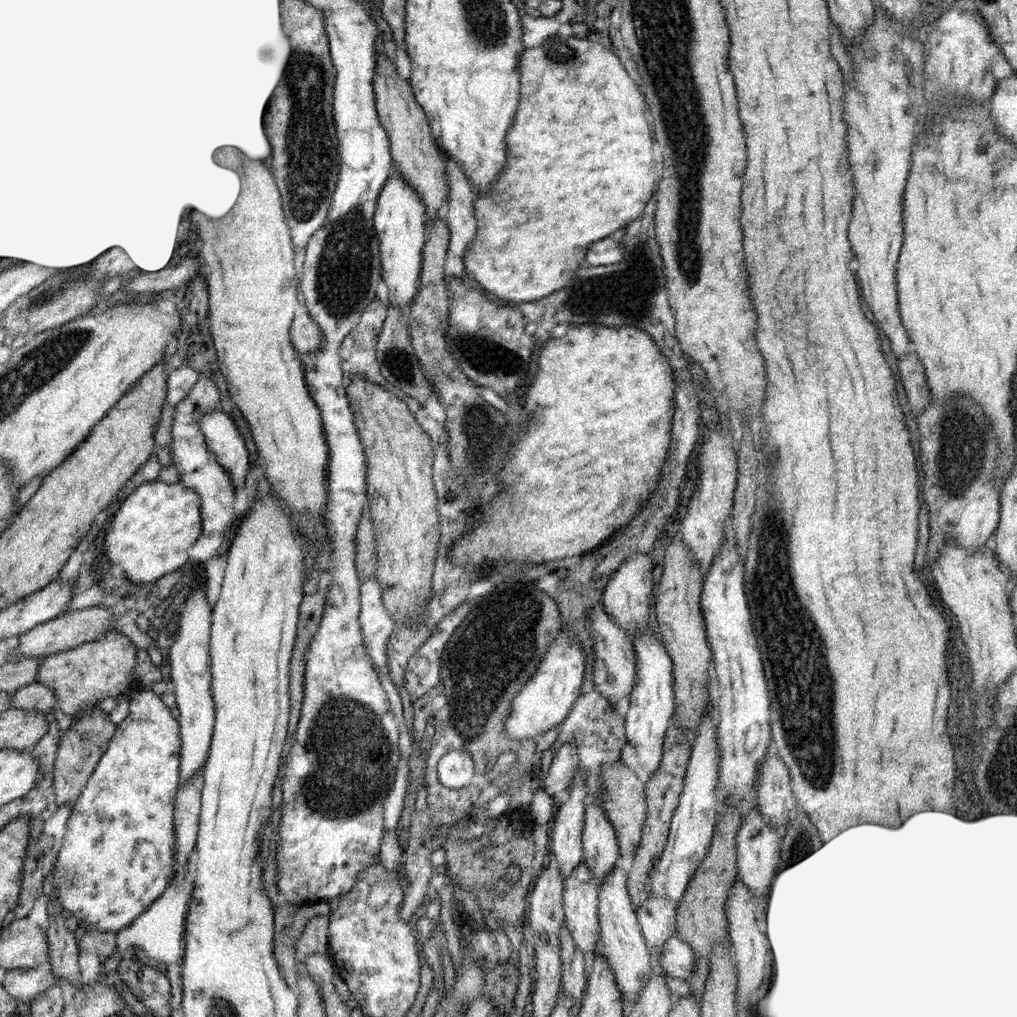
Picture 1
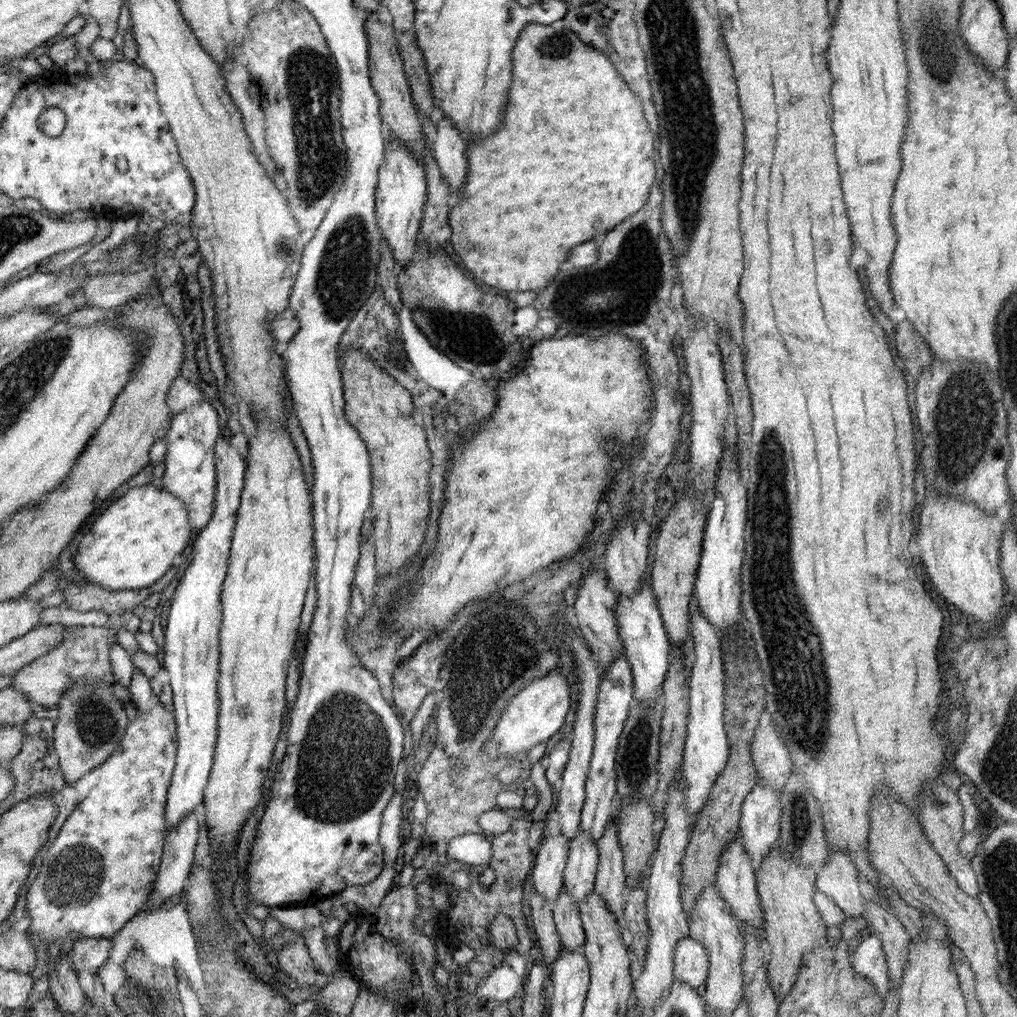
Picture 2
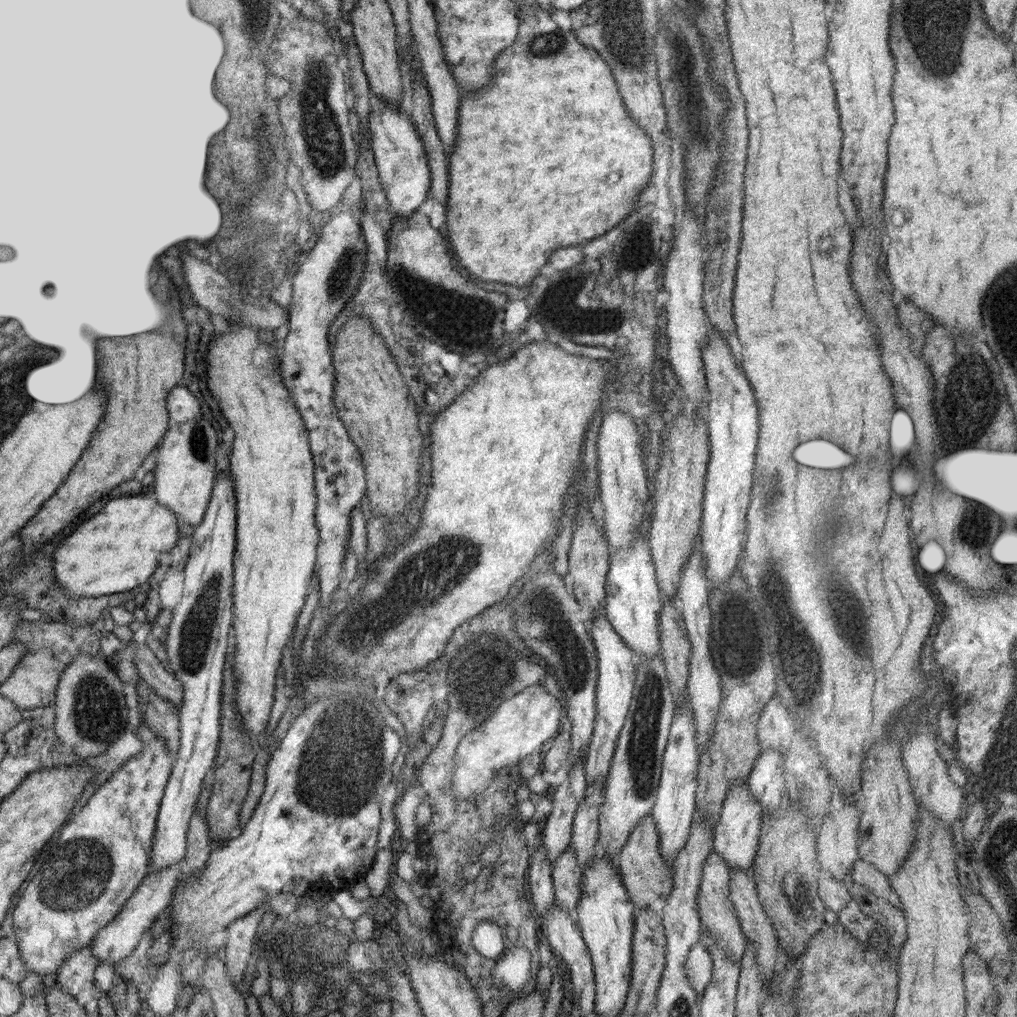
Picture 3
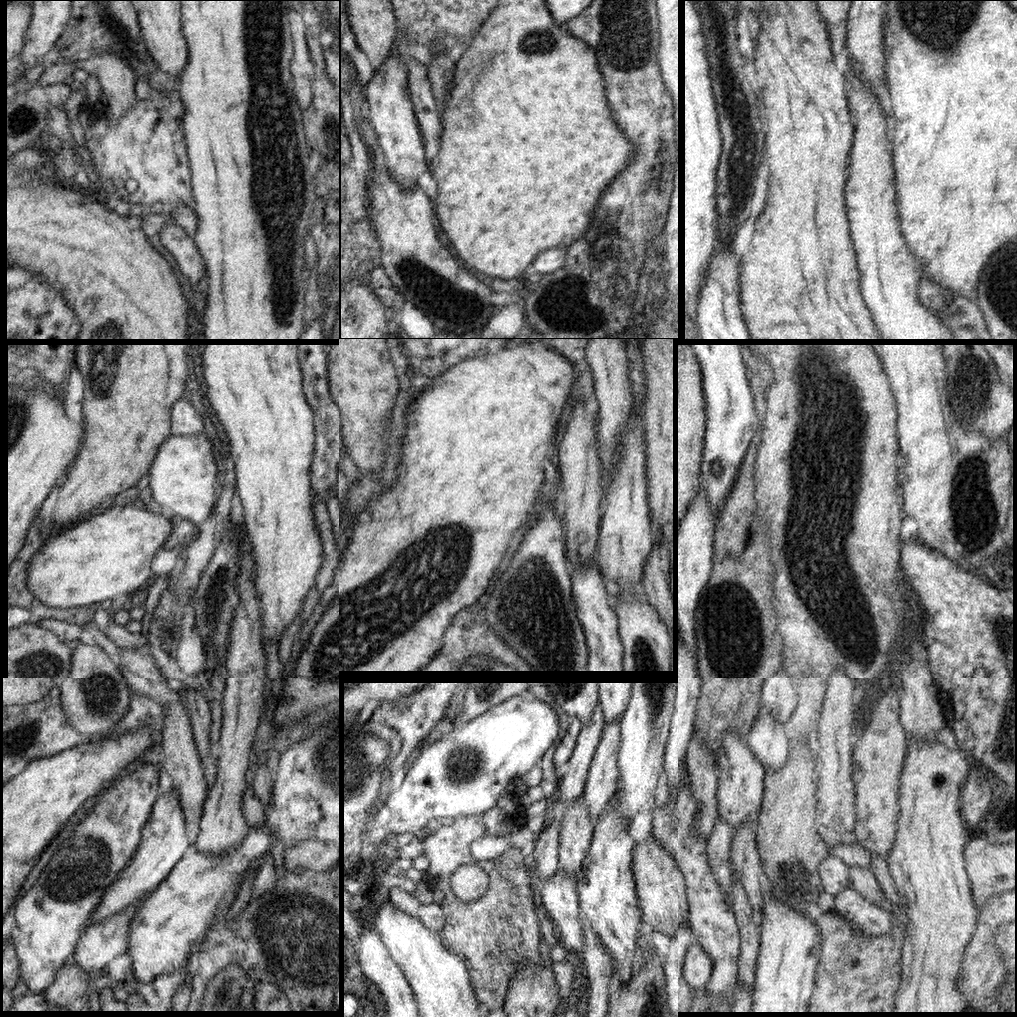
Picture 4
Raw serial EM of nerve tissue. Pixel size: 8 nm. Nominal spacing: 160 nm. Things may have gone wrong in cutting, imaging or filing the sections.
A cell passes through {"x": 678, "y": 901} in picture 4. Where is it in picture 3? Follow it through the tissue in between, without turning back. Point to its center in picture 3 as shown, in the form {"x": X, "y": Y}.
{"x": 646, "y": 875}

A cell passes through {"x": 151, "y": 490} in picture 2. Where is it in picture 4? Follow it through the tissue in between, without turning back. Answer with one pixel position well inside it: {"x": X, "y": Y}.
{"x": 110, "y": 555}

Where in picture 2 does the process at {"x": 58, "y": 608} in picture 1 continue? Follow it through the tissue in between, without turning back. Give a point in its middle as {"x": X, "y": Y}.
{"x": 1, "y": 623}

